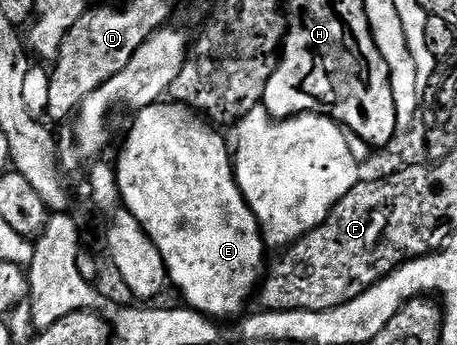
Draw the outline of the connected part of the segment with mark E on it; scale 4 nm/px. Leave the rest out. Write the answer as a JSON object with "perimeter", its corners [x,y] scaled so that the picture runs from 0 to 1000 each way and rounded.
{"perimeter":[[[348,293],[309,313],[295,333],[302,336],[295,339],[293,362],[276,397],[276,420],[269,426],[267,441],[260,443],[258,461],[254,458],[258,545],[267,559],[265,597],[274,609],[284,612],[289,629],[298,629],[298,641],[306,641],[306,652],[324,675],[324,687],[341,710],[341,722],[350,722],[350,745],[359,745],[359,768],[363,771],[370,817],[379,829],[381,820],[389,829],[392,849],[407,864],[400,867],[405,887],[422,890],[427,901],[457,913],[470,930],[503,925],[510,913],[521,910],[521,916],[527,916],[540,899],[540,893],[536,896],[538,875],[554,855],[558,864],[560,846],[567,841],[578,806],[578,788],[586,774],[586,748],[582,751],[586,719],[582,696],[573,687],[573,655],[565,649],[565,635],[551,617],[543,583],[534,583],[530,551],[512,510],[505,429],[501,423],[495,429],[495,403],[477,383],[484,377],[475,365],[453,354],[422,310],[407,310],[398,299]]]}

